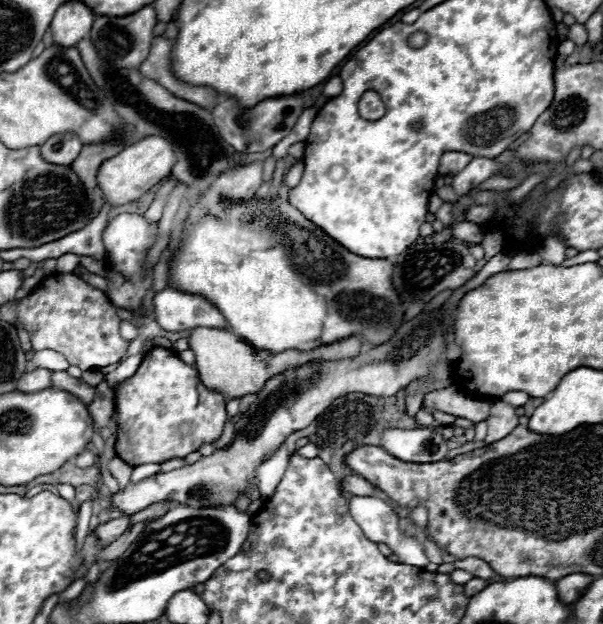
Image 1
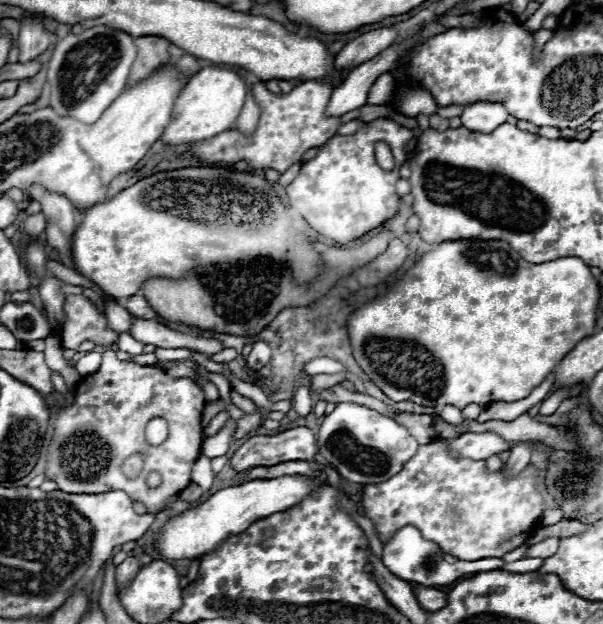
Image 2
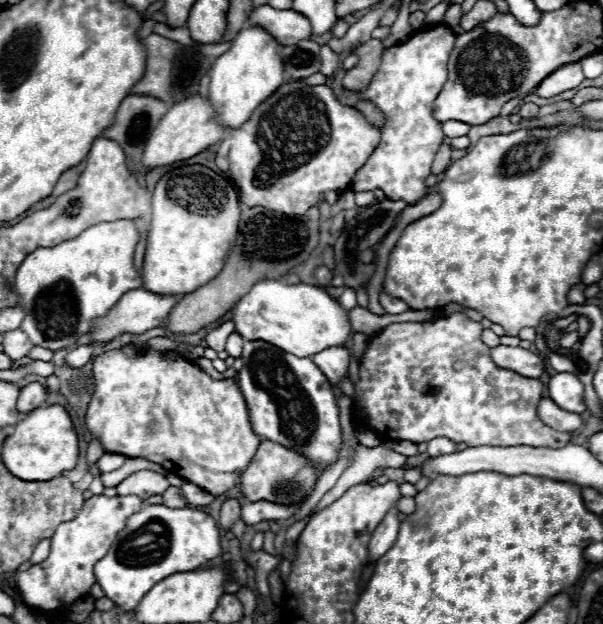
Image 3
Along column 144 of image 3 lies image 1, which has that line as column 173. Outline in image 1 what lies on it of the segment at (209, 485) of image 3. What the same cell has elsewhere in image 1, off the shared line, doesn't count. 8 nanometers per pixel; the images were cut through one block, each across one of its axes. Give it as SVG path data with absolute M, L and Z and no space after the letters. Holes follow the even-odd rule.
M158 346L144 354L138 370L120 382L114 394L118 414L116 456L130 466L184 458L202 444L218 440L228 418L226 398L208 390L200 382L198 370L184 364L174 350Z

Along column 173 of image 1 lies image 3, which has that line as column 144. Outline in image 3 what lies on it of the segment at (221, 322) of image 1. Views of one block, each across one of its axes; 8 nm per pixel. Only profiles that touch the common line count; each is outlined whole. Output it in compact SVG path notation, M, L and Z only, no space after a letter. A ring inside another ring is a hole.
M138 288L138 290L130 290L126 292L120 302L110 310L110 314L106 318L100 318L96 320L90 336L94 338L94 342L108 342L112 340L114 336L118 334L142 334L150 328L158 328L164 324L164 320L168 318L168 314L172 312L172 306L176 306L176 302L180 300L180 296L166 296L166 294L154 294L154 292L148 292L144 288Z

